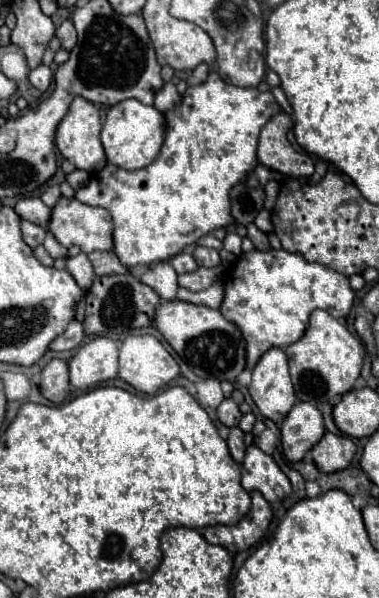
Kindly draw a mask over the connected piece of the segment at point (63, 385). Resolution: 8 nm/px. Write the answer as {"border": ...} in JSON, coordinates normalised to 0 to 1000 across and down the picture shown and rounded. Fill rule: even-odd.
{"border":[[[142,599],[111,619],[106,656],[142,676],[169,672],[182,661],[185,639],[179,639],[179,609],[158,599]]]}

